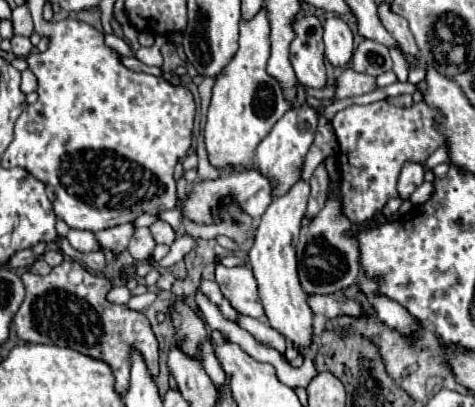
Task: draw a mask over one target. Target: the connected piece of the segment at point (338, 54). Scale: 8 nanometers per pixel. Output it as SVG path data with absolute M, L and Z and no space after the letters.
M328 17L324 23L324 45L326 45L326 59L336 65L344 67L352 57L352 31L340 17Z

